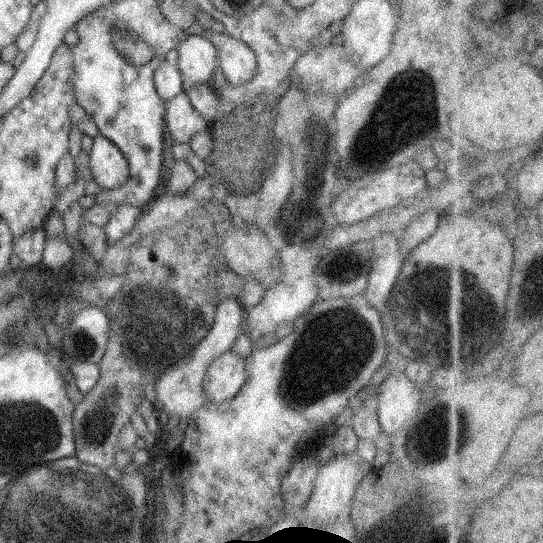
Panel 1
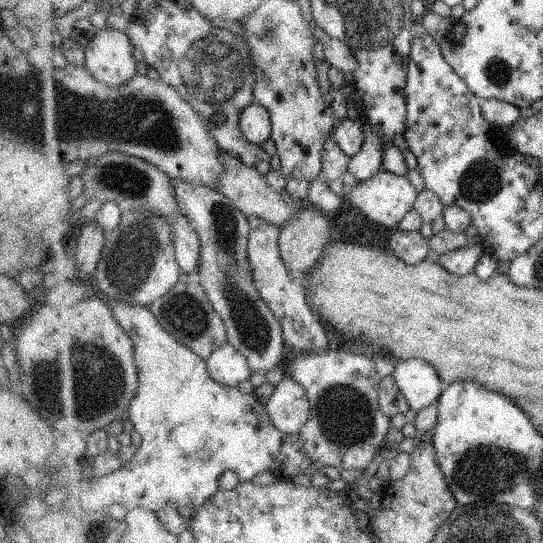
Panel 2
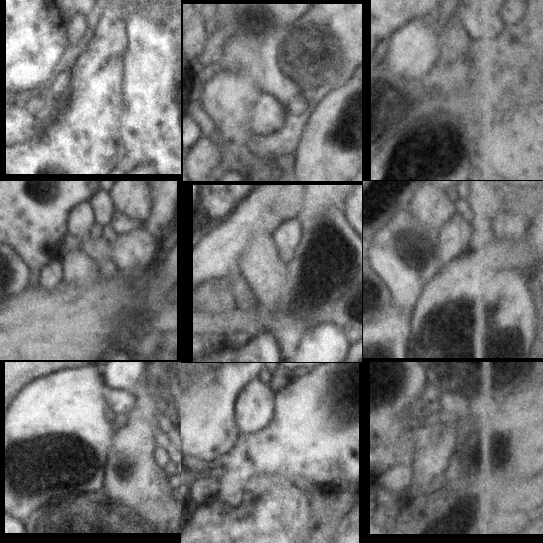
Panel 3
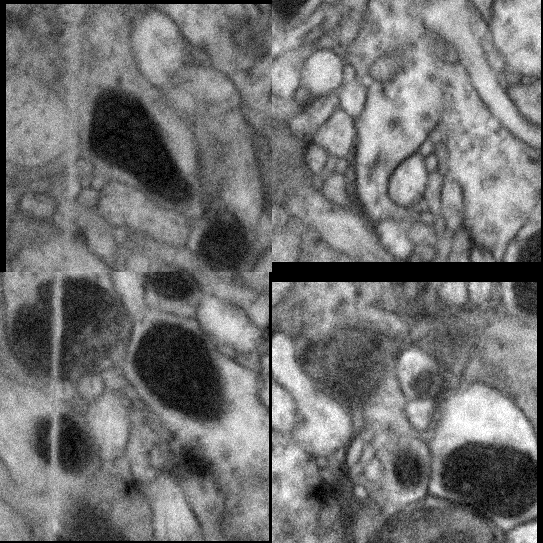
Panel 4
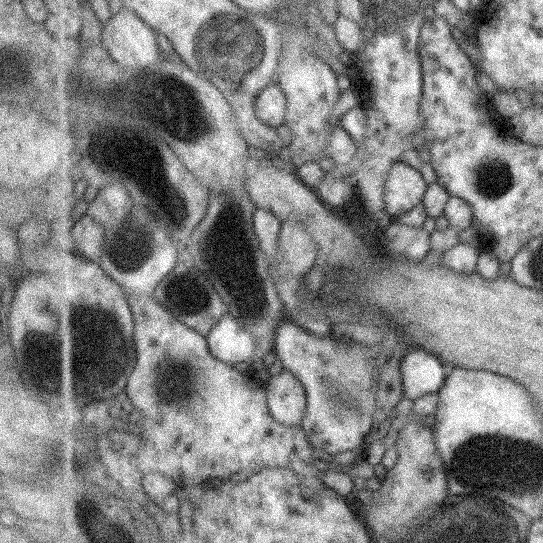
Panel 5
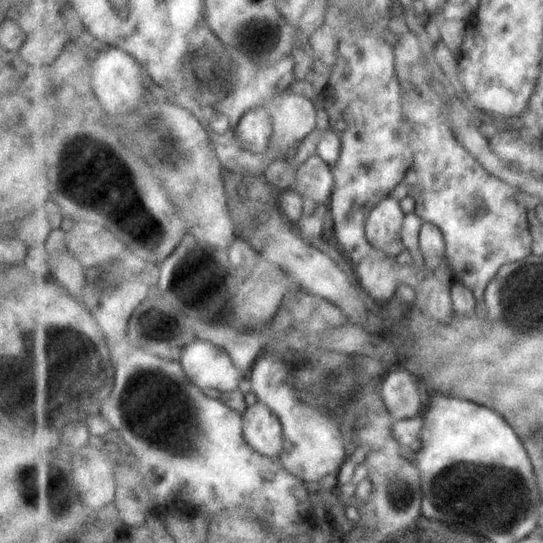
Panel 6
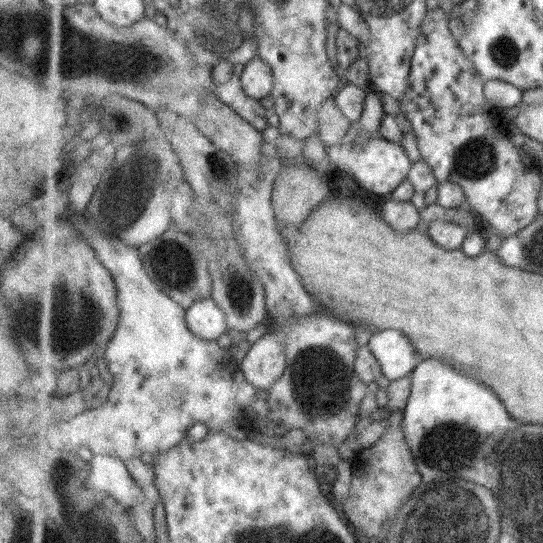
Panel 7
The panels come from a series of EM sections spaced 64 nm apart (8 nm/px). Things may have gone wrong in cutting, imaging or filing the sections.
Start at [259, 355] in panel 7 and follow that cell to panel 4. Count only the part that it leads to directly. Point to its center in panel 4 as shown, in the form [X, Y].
[276, 403]

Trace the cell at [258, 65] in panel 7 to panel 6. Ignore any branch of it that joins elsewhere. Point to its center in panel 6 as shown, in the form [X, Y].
[256, 131]

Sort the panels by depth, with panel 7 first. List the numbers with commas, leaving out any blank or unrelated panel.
7, 2, 5, 3, 6, 4, 1

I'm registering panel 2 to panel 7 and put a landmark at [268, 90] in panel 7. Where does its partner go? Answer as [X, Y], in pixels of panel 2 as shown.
[266, 134]

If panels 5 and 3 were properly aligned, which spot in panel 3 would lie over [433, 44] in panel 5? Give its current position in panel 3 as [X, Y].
[111, 44]

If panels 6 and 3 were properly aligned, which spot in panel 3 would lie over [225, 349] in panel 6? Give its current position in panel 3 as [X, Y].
[304, 331]

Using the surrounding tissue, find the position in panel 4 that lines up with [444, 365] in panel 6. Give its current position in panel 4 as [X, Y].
[458, 345]

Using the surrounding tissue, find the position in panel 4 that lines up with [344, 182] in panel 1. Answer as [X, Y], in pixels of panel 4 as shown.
[181, 203]

